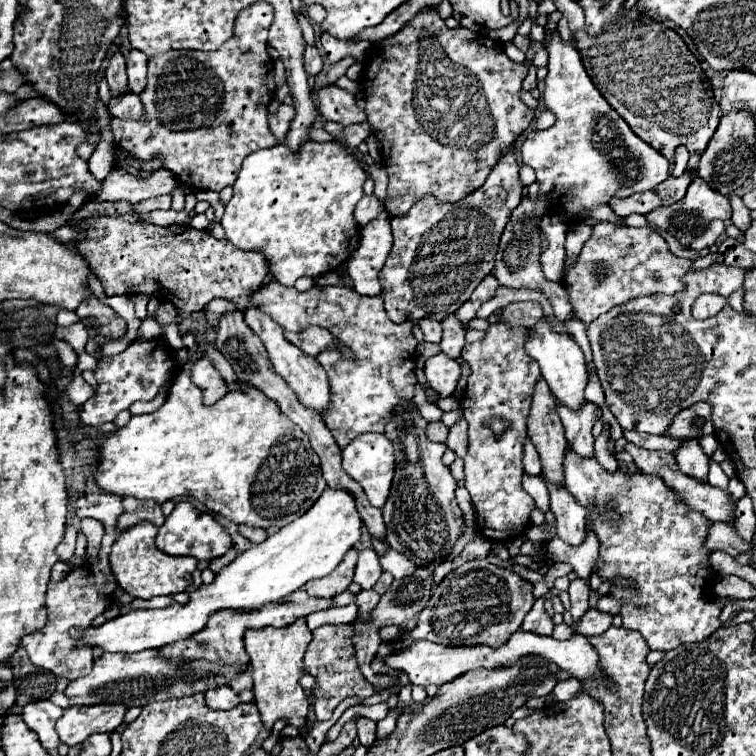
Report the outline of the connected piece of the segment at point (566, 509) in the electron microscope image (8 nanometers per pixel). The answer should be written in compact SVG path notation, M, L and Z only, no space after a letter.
M547 484L551 494L551 512L557 520L557 536L565 544L581 544L587 536L585 530L585 508L577 504L577 500L565 488L557 488L555 484Z

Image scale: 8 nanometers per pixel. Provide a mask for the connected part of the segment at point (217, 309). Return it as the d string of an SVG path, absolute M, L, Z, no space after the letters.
M216 298L215 300L212 300L204 308L204 312L219 314L225 314L225 312L231 312L231 310L235 310L235 304L222 298Z

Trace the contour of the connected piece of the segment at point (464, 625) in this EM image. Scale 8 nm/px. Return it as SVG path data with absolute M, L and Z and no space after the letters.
M471 560L465 562L459 570L453 570L433 592L429 604L419 614L419 626L411 632L413 640L431 640L445 646L473 646L473 644L505 644L513 632L519 630L523 624L525 614L533 608L535 596L533 596L533 584L521 580L513 570L499 568L491 564L489 560Z

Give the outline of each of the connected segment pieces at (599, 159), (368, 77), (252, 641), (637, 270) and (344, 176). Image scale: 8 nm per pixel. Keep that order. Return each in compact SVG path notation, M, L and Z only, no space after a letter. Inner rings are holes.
M555 32L547 52L549 52L549 66L547 66L549 74L545 80L543 100L557 120L545 132L529 132L521 146L521 156L523 164L531 166L537 172L539 194L545 196L551 207L560 210L557 214L561 222L567 225L577 223L580 220L576 218L585 218L581 210L591 210L599 204L609 204L613 196L627 198L637 192L653 190L663 180L667 180L671 174L667 158L661 156L657 150L653 150L649 144L645 144L639 136L635 136L633 130L627 126L627 122L623 122L623 118L599 94L599 90L587 76L575 46L561 42L559 34ZM599 116L607 116L618 132L623 134L629 158L635 162L635 168L631 172L623 172L621 166L617 166L615 170L607 154L603 152L595 154L593 130Z
M419 12L405 28L401 28L401 32L397 32L395 36L383 40L383 50L377 54L377 58L373 58L369 62L369 66L363 70L361 76L361 86L365 90L365 112L367 112L367 122L373 128L373 134L377 136L377 140L383 146L383 164L389 176L389 188L387 188L387 212L391 216L401 216L405 214L419 198L423 198L425 194L433 194L437 200L441 202L459 202L463 200L469 192L475 192L477 188L481 188L489 176L489 172L493 170L493 164L497 164L497 160L501 156L505 156L505 148L511 148L513 142L517 140L517 136L521 132L525 132L529 128L529 124L535 118L535 110L531 110L529 106L525 106L521 102L521 84L529 72L527 64L517 64L513 62L505 50L501 48L499 42L491 40L489 36L481 34L481 32L473 32L467 28L457 28L451 30L445 26L445 22L439 18L437 12Z
M297 620L285 628L263 628L263 630L249 630L245 634L245 648L251 656L251 670L253 670L253 694L255 704L261 712L261 720L265 728L271 728L279 718L285 718L287 724L297 726L305 734L305 718L309 712L309 700L299 684L303 672L303 654L311 642L311 630L307 628L305 620Z
M611 222L593 226L589 244L583 246L579 260L565 276L565 290L573 304L575 316L585 328L613 306L649 294L677 294L685 288L681 276L691 268L693 260L679 258L669 252L667 242L649 228L629 228Z
M313 140L305 142L299 154L293 154L285 144L257 150L247 156L239 178L233 186L233 198L225 206L221 224L225 228L225 238L239 248L263 252L273 280L283 286L293 286L301 276L321 276L325 272L337 270L347 262L347 250L350 255L359 243L359 226L353 218L355 204L363 198L365 170L361 164L345 152L339 142L317 144Z

